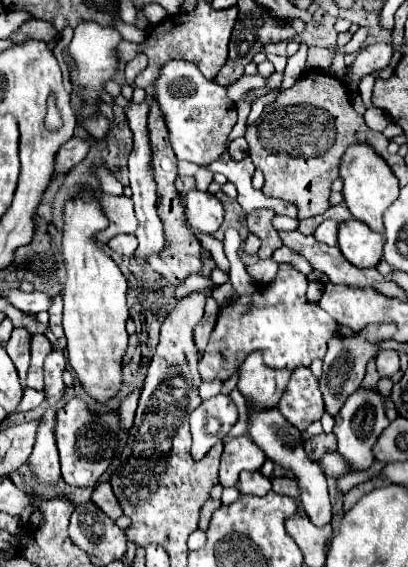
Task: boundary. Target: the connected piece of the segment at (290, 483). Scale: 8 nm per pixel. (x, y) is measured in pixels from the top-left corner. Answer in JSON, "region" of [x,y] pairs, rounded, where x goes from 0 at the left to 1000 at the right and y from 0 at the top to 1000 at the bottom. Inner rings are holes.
{"region":[[[684,840],[684,843],[664,843],[669,850],[669,868],[679,871],[694,871],[694,875],[713,875],[713,878],[733,878],[733,861],[728,861],[728,850],[703,843],[703,840]]]}

